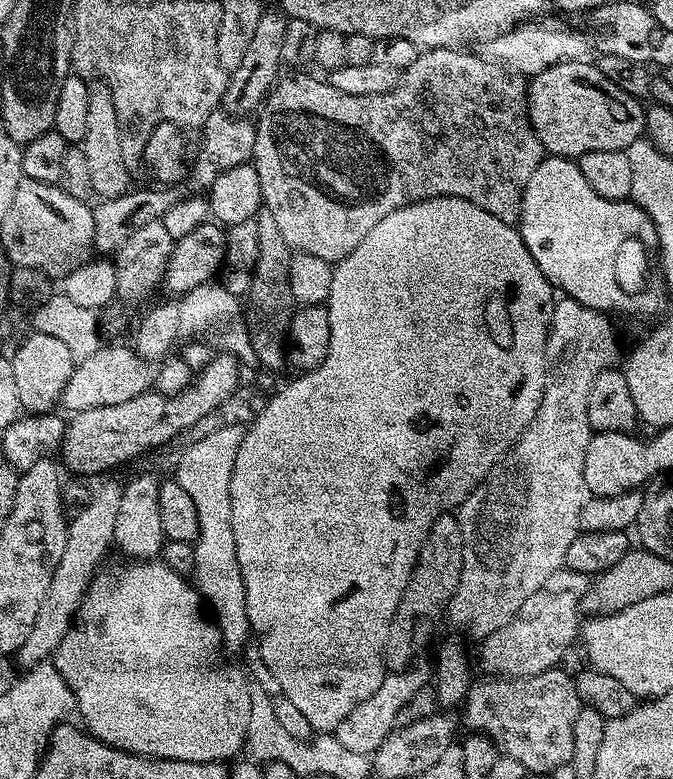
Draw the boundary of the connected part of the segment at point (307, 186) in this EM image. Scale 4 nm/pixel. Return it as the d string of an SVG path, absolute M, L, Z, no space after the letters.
M429 48L421 51L420 57L402 73L396 87L381 96L342 94L340 90L334 90L327 79L315 80L312 76L300 75L304 74L296 74L293 80L281 79L268 93L268 98L259 113L260 120L258 119L256 124L254 153L254 163L262 186L263 207L268 208L270 214L274 214L275 220L278 221L278 231L282 233L282 238L286 238L289 248L296 252L314 254L314 258L339 262L360 245L362 238L366 238L366 234L370 234L370 230L374 230L374 226L378 226L378 222L382 222L386 214L394 214L394 210L402 210L411 204L421 204L423 200L438 200L446 196L470 202L486 210L486 214L494 214L494 218L507 224L515 225L519 221L522 198L526 194L526 182L530 182L534 170L538 170L538 166L546 159L542 142L532 129L528 117L528 84L520 73L483 55L475 56L472 50Z

